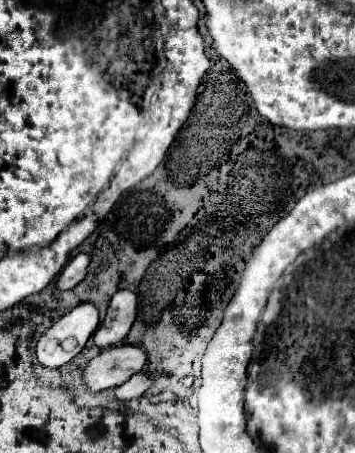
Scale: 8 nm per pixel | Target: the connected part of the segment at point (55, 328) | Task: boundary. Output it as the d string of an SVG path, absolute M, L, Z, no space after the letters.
M90 302L78 304L58 318L38 340L36 358L44 368L60 368L82 352L98 328L98 308Z

